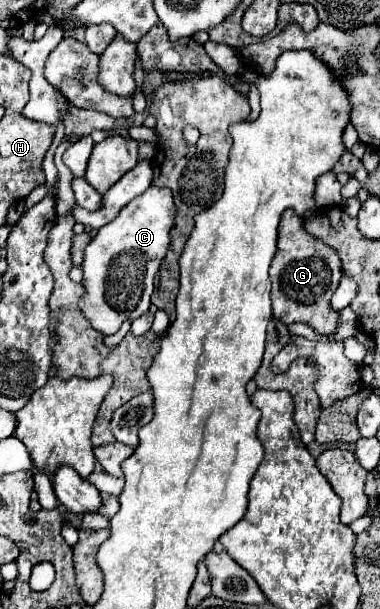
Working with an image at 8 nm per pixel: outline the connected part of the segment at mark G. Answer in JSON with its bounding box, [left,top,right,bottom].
[269,210,341,336]

